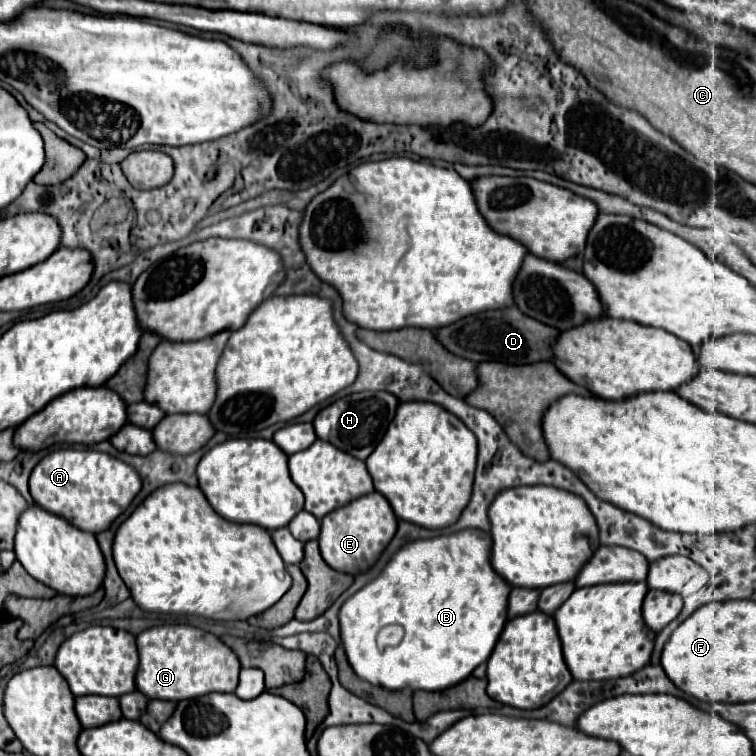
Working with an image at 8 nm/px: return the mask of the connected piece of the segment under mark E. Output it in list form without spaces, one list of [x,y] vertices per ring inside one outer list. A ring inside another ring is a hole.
[[[380,492],[360,496],[322,518],[322,530],[318,536],[322,558],[330,568],[338,572],[360,574],[368,570],[378,560],[382,550],[390,544],[392,536],[396,534],[396,522],[398,518]]]

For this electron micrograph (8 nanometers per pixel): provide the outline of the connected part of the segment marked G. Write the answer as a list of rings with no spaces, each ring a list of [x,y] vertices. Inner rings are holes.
[[[168,624],[144,630],[136,638],[140,664],[136,670],[136,690],[148,698],[186,700],[210,692],[234,692],[240,674],[236,654],[214,634],[186,624]]]

